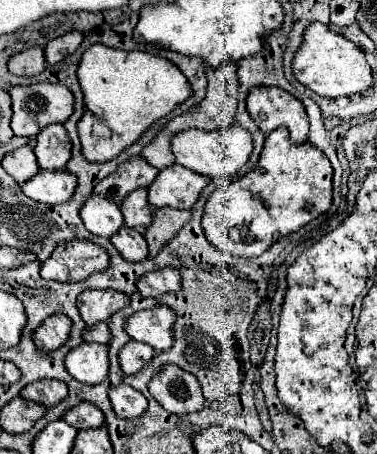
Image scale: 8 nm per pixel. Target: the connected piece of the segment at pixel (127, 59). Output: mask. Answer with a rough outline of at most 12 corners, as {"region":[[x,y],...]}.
{"region":[[90,45],[82,155],[114,159],[192,95],[168,59]]}

